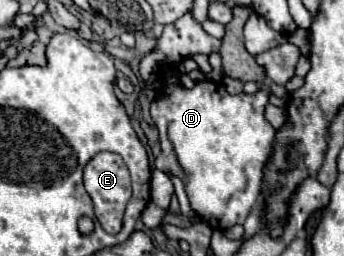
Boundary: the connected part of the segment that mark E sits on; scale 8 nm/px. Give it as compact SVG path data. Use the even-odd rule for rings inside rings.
M99 152L85 166L83 182L85 182L85 190L93 198L95 216L97 216L101 228L109 230L109 232L119 232L121 226L123 226L121 216L125 214L125 206L127 206L127 202L131 198L131 180L129 180L129 170L127 170L123 158L119 154L113 154L113 152ZM105 216L109 216L109 218L105 220Z

